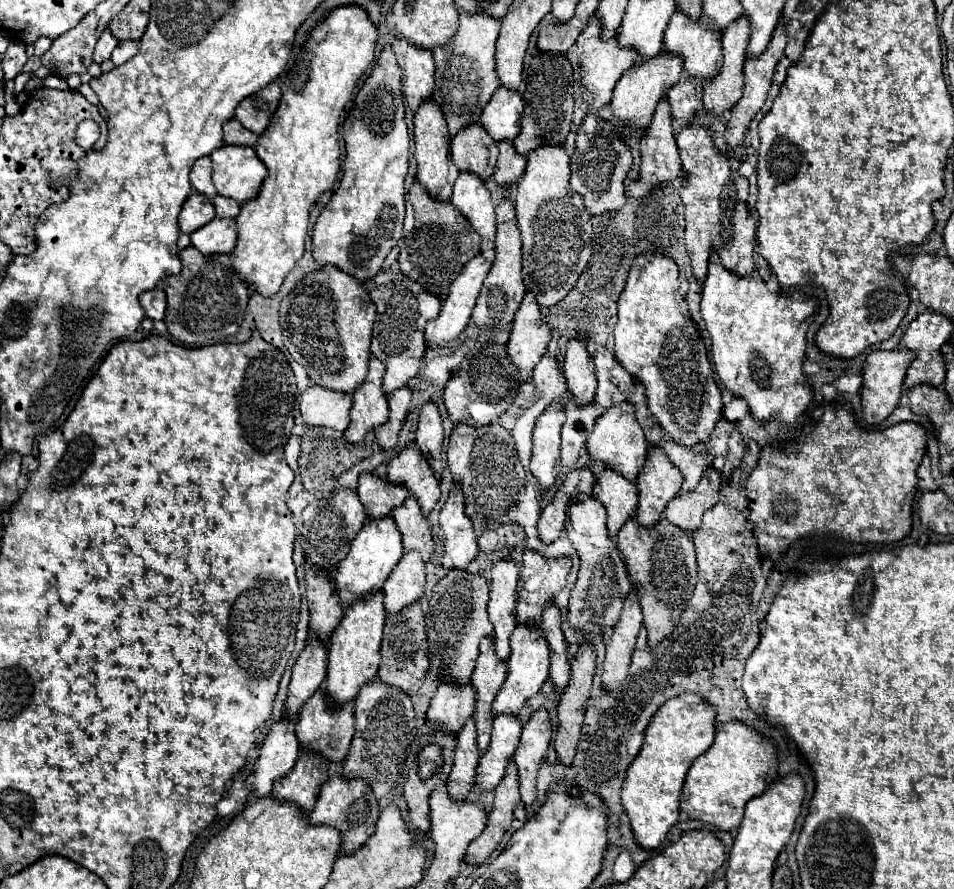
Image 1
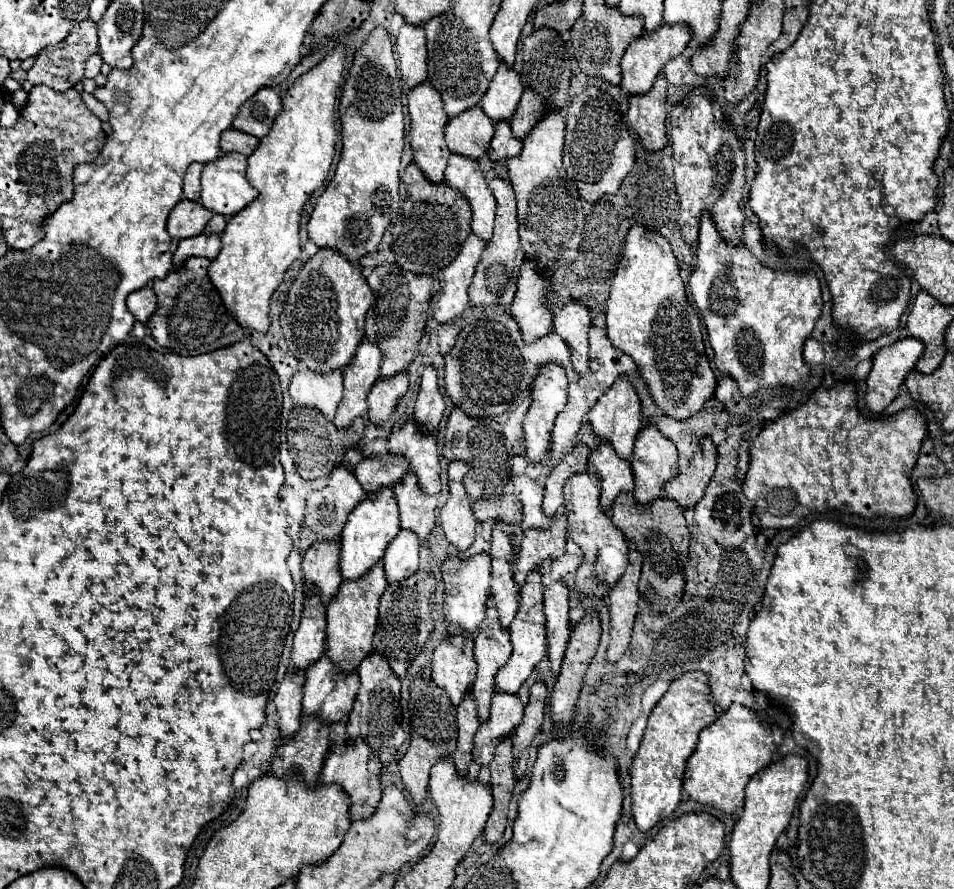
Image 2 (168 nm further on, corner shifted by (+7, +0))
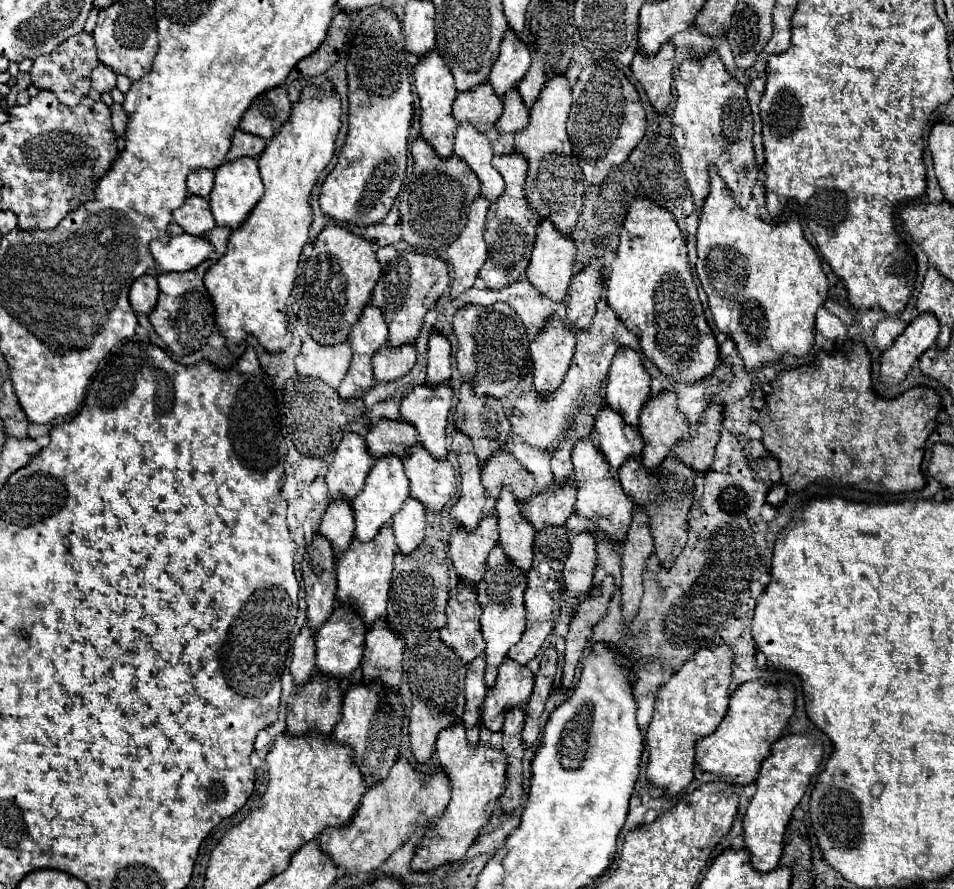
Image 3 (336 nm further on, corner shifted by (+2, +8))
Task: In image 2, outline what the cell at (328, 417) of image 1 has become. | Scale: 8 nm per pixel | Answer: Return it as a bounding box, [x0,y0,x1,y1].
[289,372,343,420]

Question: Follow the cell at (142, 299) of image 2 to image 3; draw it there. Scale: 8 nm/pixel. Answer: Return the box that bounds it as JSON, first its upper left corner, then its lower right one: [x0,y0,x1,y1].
[130,274,158,314]

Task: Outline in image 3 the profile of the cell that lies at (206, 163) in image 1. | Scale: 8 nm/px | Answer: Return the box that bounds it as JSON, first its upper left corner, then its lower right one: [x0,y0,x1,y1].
[188,168,214,198]

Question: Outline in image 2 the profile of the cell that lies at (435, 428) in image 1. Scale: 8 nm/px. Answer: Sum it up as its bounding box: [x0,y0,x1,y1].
[415,366,445,432]

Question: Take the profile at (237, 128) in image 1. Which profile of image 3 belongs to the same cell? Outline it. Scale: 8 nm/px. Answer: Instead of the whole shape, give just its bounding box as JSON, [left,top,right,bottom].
[228,130,266,160]

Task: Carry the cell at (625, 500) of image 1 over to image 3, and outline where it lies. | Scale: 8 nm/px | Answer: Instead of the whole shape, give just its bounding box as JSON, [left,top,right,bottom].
[592,406,644,478]

